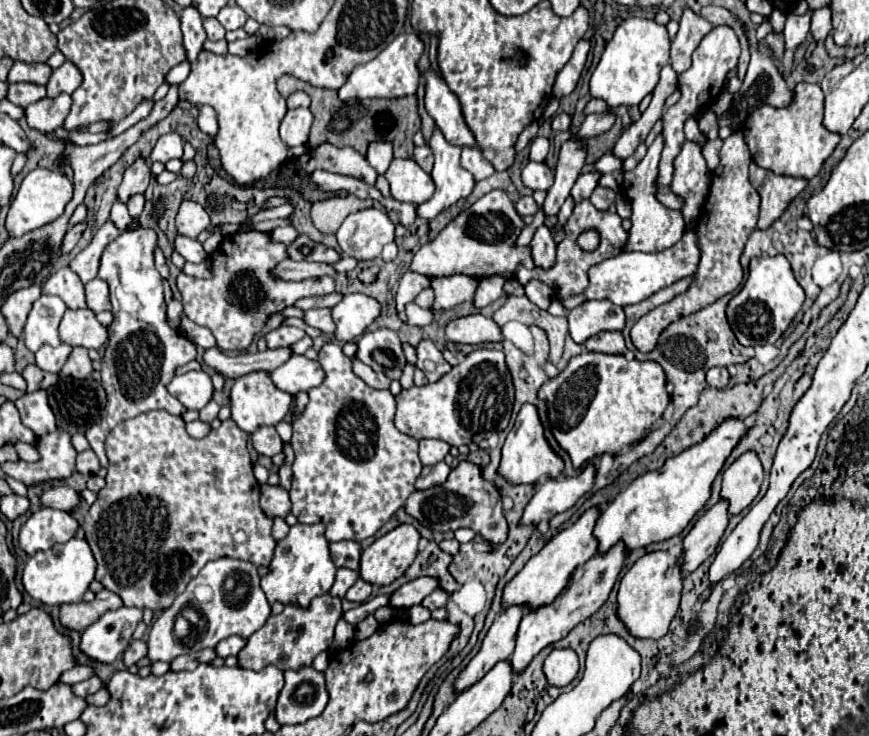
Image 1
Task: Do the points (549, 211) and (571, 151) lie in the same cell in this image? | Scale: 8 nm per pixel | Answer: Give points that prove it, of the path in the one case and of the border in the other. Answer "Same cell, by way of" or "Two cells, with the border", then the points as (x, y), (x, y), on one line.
Same cell, by way of (549, 208)

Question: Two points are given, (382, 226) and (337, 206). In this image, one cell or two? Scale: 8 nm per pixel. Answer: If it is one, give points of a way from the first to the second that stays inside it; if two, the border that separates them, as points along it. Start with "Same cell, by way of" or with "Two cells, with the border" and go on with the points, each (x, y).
Two cells, with the border (335, 234), (348, 215), (376, 205)

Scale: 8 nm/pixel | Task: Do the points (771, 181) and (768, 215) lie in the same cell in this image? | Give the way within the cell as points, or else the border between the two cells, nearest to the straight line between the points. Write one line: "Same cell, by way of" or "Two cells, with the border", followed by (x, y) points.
Same cell, by way of (766, 196)

